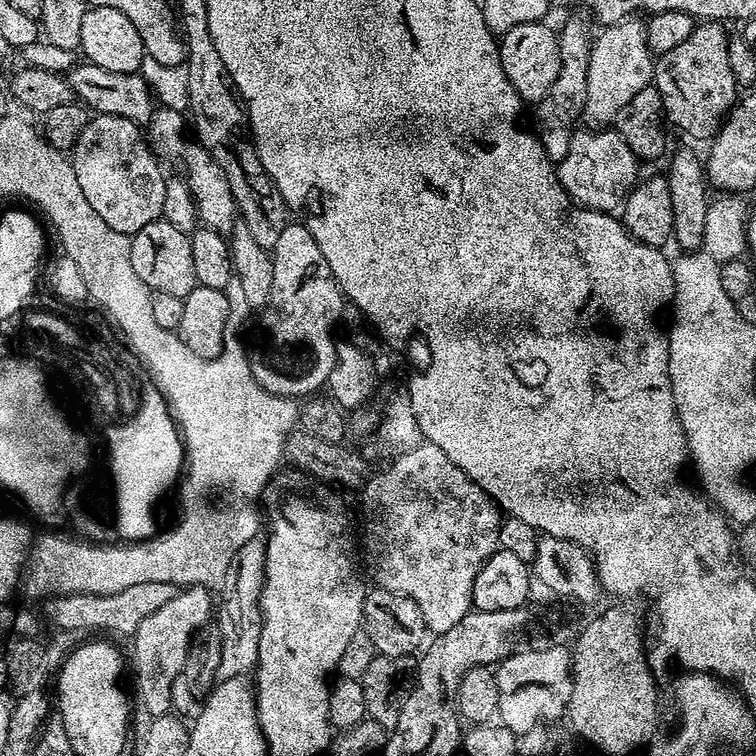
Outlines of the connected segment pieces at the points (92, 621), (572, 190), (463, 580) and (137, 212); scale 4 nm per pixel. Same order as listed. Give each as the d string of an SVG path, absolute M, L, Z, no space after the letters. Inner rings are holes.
M141 582L138 586L129 586L126 590L118 590L118 594L70 594L69 596L49 596L43 601L42 616L53 629L82 630L86 634L92 632L113 632L116 636L131 638L136 635L138 626L142 626L145 618L157 612L166 602L171 602L176 597L177 585L170 582Z
M583 130L573 132L570 138L570 150L566 150L566 158L562 158L556 164L558 182L562 182L568 197L581 208L612 214L623 209L624 199L638 183L638 175L636 176L638 161L634 150L626 146L619 132L588 131L592 132Z
M423 442L416 449L399 453L395 459L396 461L381 476L369 475L358 492L360 495L360 520L364 523L364 560L368 563L373 578L376 579L375 587L385 588L394 594L402 594L406 598L410 598L416 603L418 610L422 610L425 629L429 633L439 634L450 630L450 626L458 626L458 622L462 622L464 615L473 611L474 578L478 578L478 570L482 570L485 562L500 548L499 530L502 512L496 501L490 499L486 494L486 490L482 490L482 486L474 483L461 468L454 466L454 462L450 462L450 458L446 458L446 454L442 454L442 450L438 450L438 446Z
M93 115L86 130L82 130L82 138L78 138L73 146L70 159L74 178L78 178L78 187L86 197L86 202L90 202L90 207L99 214L102 222L106 222L106 226L110 226L110 230L118 230L123 236L132 238L144 226L163 217L166 174L160 170L161 161L152 151L141 125L117 116Z

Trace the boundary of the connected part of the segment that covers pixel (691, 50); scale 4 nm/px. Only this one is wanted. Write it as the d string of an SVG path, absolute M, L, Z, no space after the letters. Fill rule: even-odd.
M720 22L697 23L694 34L685 36L674 46L674 50L663 53L654 64L654 87L662 94L664 114L669 125L680 132L693 136L696 140L711 141L720 131L729 112L738 100L738 85L734 73L730 70L729 51L727 49L729 33L724 33L725 25Z

